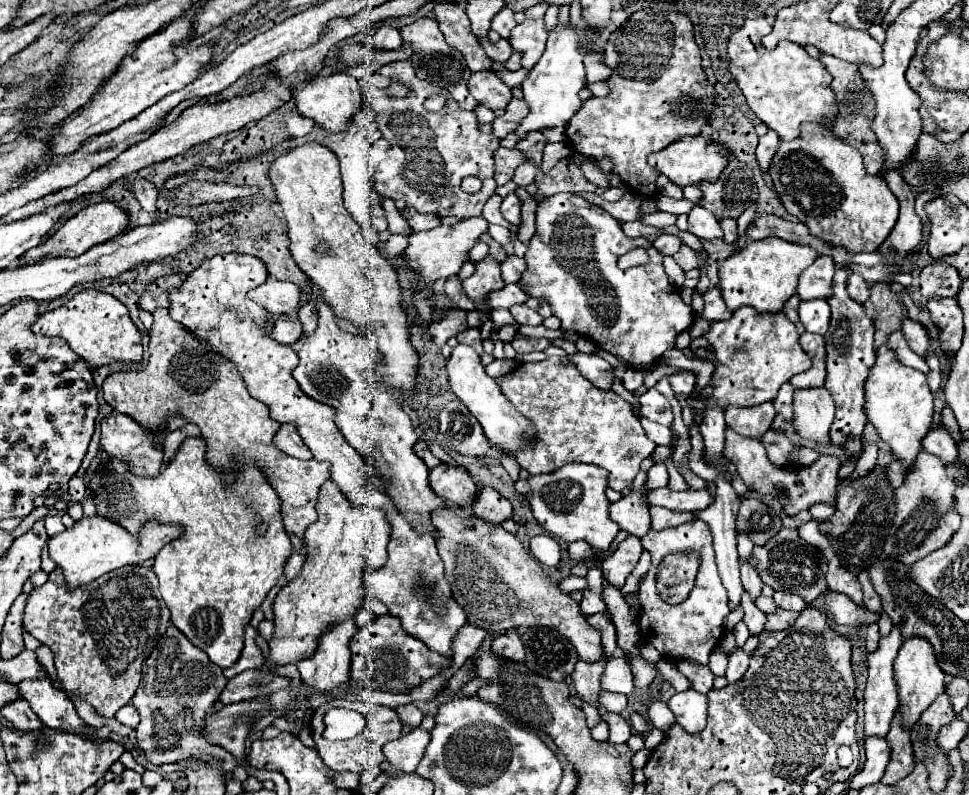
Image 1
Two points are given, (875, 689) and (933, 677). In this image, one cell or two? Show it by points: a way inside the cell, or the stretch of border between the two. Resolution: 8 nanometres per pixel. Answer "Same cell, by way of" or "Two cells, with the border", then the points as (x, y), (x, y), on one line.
Two cells, with the border (897, 712), (899, 705), (898, 688), (894, 679), (893, 664), (900, 647), (903, 645), (904, 639)

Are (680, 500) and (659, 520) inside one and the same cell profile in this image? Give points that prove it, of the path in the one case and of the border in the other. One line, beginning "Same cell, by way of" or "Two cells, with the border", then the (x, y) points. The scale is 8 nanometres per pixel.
Two cells, with the border (651, 506), (665, 507), (666, 509), (671, 509), (672, 511), (694, 512), (696, 514)

